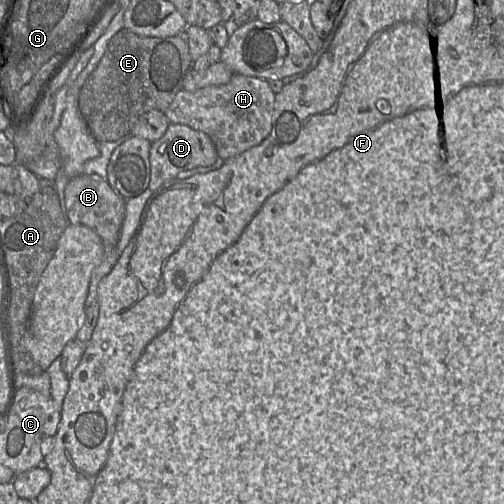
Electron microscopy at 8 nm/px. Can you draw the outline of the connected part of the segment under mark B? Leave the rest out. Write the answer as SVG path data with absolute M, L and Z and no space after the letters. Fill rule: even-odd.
M82 174L71 178L65 191L65 207L70 224L85 225L93 229L101 238L104 247L104 257L91 275L87 298L81 326L77 332L76 340L87 345L97 324L98 308L98 286L100 281L107 276L119 259L117 244L120 237L121 227L125 218L126 206L123 199L101 176L97 174Z

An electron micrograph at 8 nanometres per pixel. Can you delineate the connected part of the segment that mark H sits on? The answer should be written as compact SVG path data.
M233 74L227 84L178 92L164 112L170 123L187 125L208 135L226 161L259 145L270 133L275 95L267 80Z

